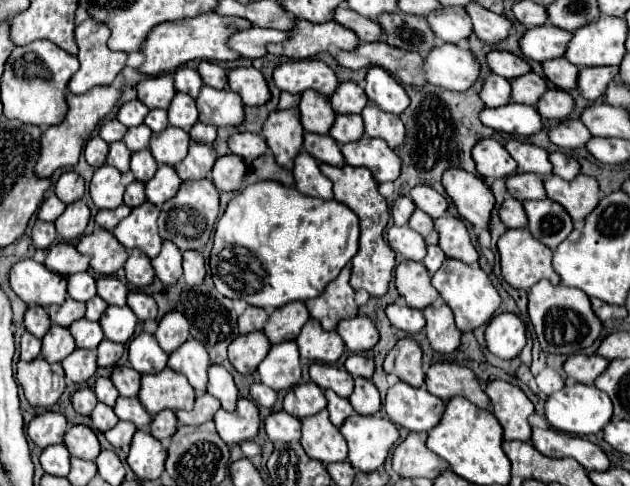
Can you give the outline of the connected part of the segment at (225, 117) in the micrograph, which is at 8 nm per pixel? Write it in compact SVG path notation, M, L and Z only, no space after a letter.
M203 85L197 97L199 121L211 123L217 127L239 125L243 121L243 107L239 95L229 89L213 89Z

